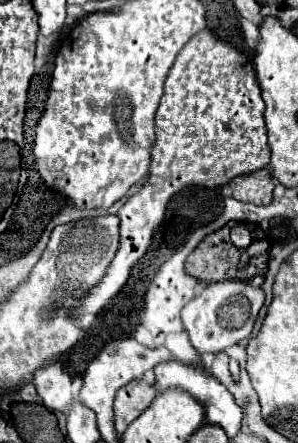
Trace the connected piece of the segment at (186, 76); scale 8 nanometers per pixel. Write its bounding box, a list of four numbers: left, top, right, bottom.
[72,30,270,330]

